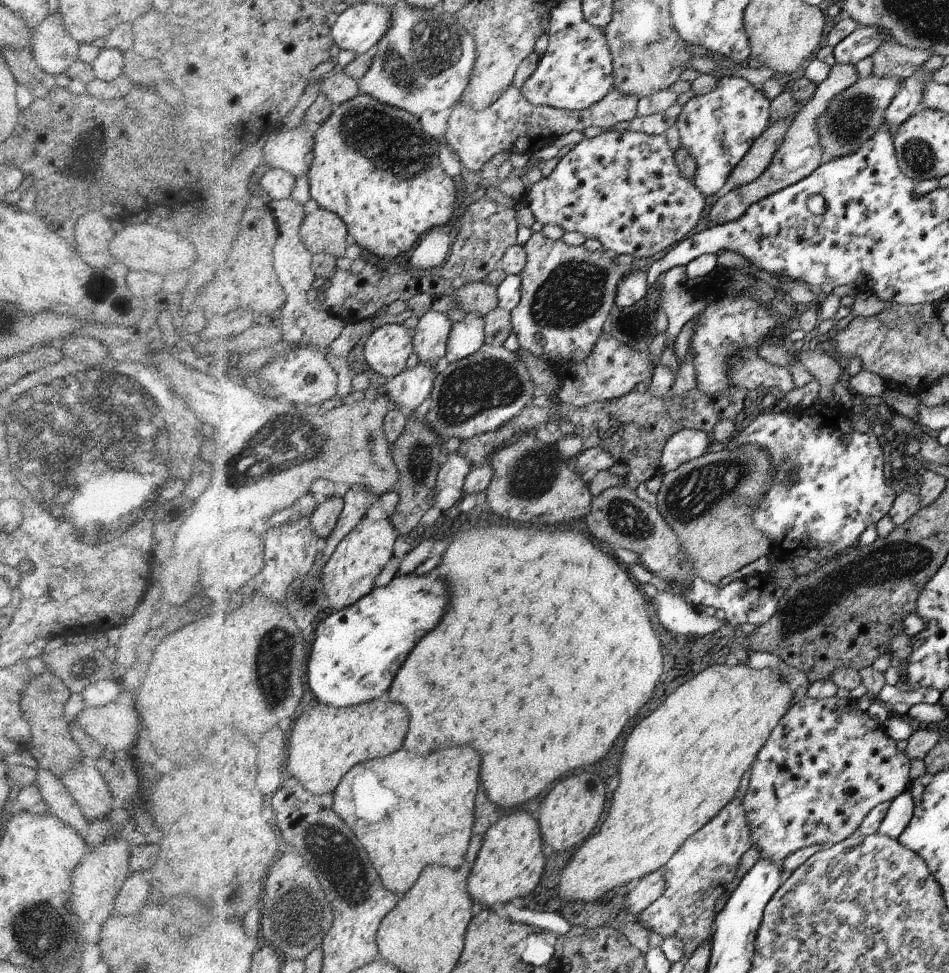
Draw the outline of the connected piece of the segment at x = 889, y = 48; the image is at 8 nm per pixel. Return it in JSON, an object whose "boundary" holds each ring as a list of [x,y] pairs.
{"boundary":[[[885,36],[884,42],[870,56],[873,60],[872,74],[881,77],[896,75],[901,78],[905,69],[922,65],[932,55],[931,50],[907,48],[893,36]]]}

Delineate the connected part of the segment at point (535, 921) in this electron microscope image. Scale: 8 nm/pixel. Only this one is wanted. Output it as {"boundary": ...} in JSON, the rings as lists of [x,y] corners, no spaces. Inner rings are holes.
{"boundary":[[[512,902],[504,905],[506,911],[510,914],[510,919],[527,925],[536,925],[540,927],[547,935],[559,936],[571,932],[569,922],[561,914],[552,914],[552,912],[536,912],[532,909],[516,908]]]}

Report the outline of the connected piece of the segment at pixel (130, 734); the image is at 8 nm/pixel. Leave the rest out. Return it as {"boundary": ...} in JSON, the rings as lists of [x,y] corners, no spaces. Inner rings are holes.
{"boundary":[[[113,701],[101,707],[84,708],[76,719],[100,746],[114,752],[134,746],[134,736],[138,736],[140,728],[138,712],[134,710],[132,714],[132,710]]]}

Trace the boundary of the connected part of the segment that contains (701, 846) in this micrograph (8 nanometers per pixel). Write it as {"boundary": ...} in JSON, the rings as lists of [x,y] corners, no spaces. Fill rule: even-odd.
{"boundary":[[[732,801],[729,804],[727,813],[719,812],[715,819],[712,819],[706,826],[695,832],[680,850],[675,852],[670,862],[660,868],[665,872],[666,888],[665,893],[653,902],[646,910],[638,916],[638,920],[649,931],[657,932],[664,938],[667,936],[677,936],[683,940],[683,954],[694,954],[700,946],[708,943],[711,936],[715,934],[714,906],[716,900],[732,888],[734,876],[736,876],[736,864],[742,858],[742,854],[750,848],[751,830],[748,820],[746,820],[746,809],[743,804]]]}

